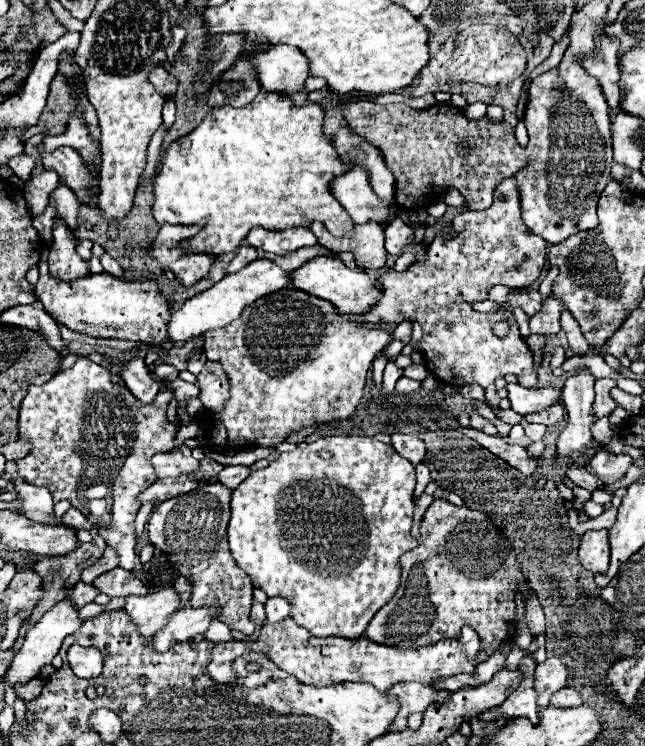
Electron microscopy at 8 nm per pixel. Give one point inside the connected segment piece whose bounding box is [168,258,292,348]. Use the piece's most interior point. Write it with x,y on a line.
214,308

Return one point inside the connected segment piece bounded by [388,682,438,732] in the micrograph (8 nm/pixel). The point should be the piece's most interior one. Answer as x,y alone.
415,697

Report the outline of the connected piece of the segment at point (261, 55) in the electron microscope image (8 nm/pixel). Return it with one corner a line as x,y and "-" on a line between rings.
246,42
232,66
236,66
242,60
248,60
250,66
256,70
256,76
258,76
258,82
260,82
262,90
286,96
296,106
306,104
306,92
302,88
304,88
304,80
308,78
308,62
306,62
306,56
300,50
288,48
288,46
282,46
282,44
280,46
270,46
270,48
258,48
256,50
256,48
252,48
250,42

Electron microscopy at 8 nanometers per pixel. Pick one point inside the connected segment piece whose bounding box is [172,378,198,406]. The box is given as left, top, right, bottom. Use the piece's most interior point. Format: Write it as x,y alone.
182,390

